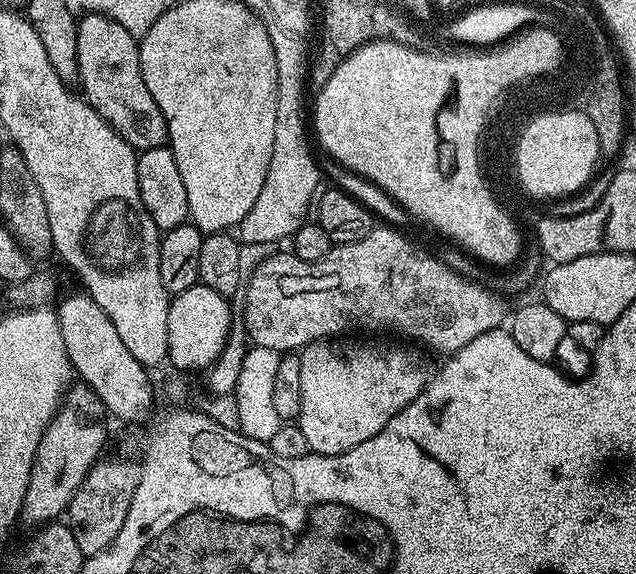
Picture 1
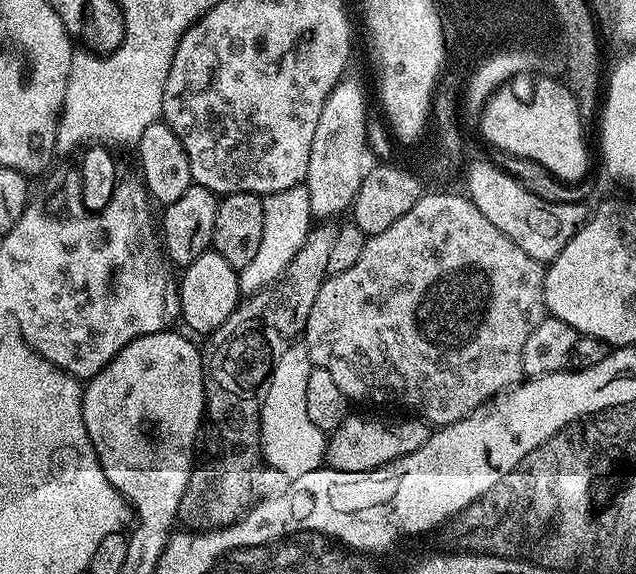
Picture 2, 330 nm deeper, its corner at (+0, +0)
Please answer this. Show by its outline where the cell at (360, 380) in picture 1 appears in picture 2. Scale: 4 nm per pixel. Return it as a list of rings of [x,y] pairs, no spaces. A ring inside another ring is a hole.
[[[345,416],[344,421],[327,437],[327,467],[343,472],[369,472],[406,454],[414,454],[418,446],[427,442],[430,428],[419,418],[408,419],[412,420],[400,420],[397,424],[391,424],[390,421],[379,420],[376,416]]]

